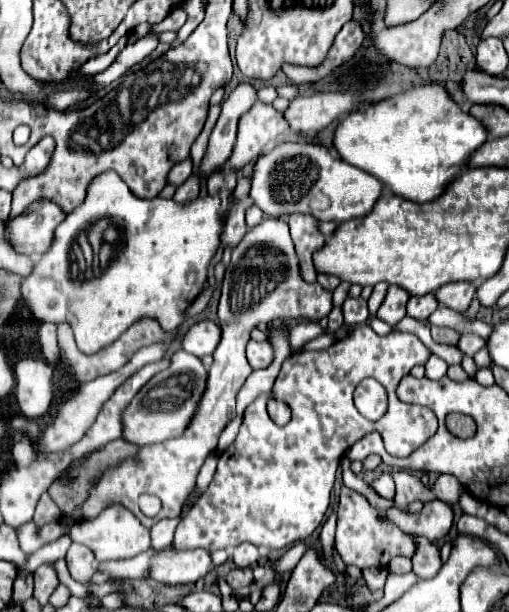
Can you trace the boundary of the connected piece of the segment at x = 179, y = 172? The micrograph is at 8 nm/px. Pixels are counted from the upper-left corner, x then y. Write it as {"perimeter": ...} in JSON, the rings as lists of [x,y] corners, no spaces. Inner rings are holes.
{"perimeter":[[[189,156],[189,158],[185,158],[181,164],[175,164],[175,166],[171,168],[171,172],[169,172],[169,182],[179,186],[179,184],[183,184],[185,178],[191,176],[191,172],[193,172],[193,162],[191,162],[191,156]]]}

